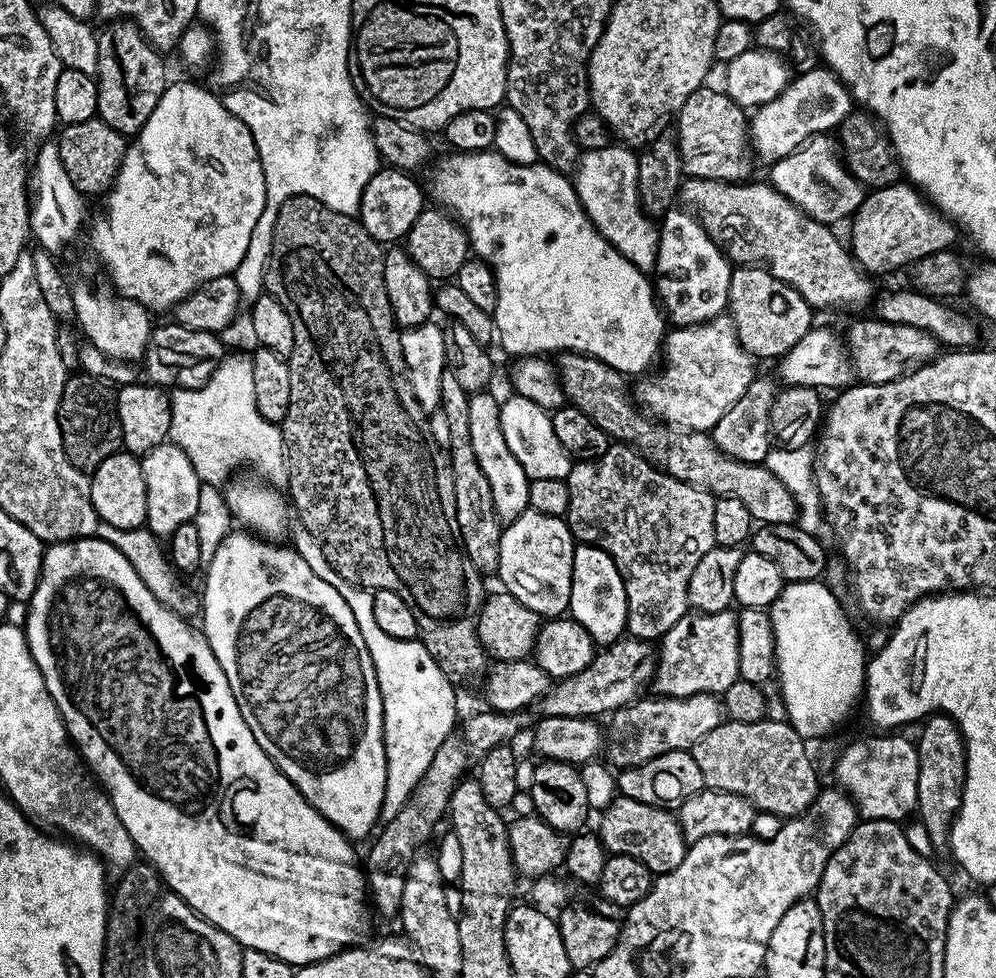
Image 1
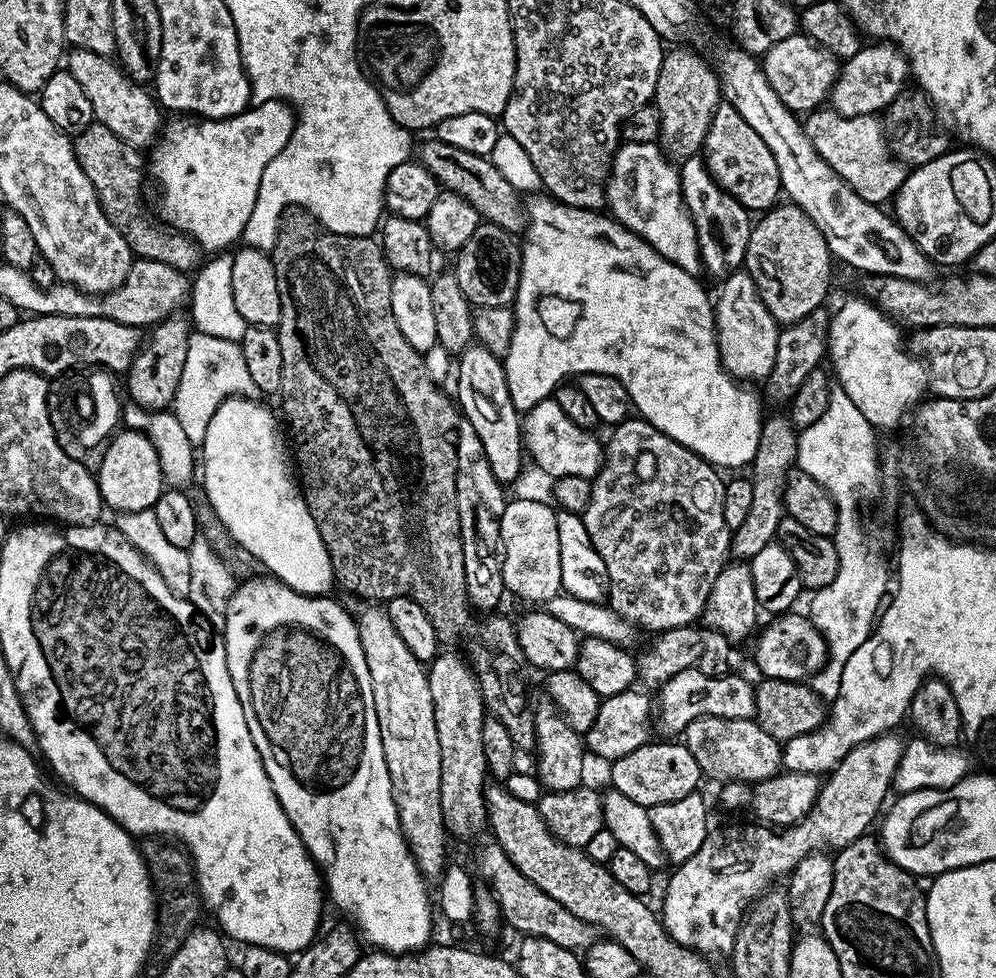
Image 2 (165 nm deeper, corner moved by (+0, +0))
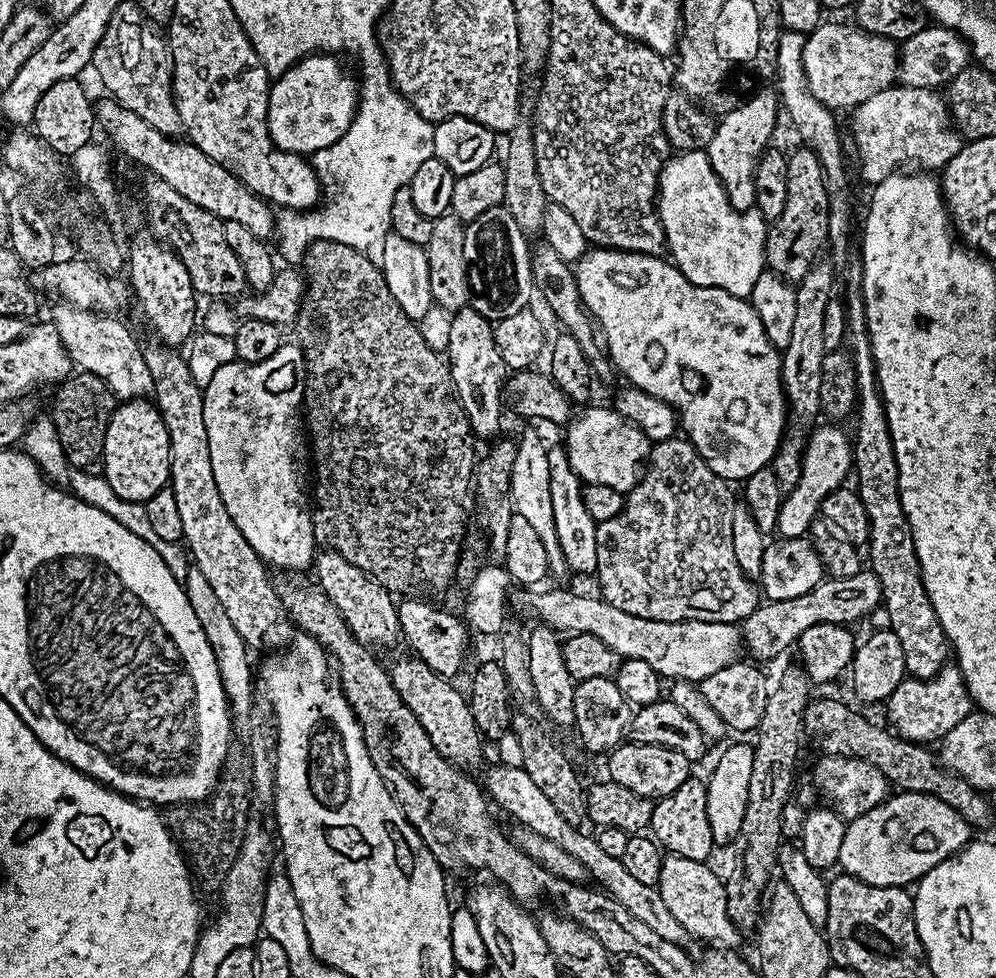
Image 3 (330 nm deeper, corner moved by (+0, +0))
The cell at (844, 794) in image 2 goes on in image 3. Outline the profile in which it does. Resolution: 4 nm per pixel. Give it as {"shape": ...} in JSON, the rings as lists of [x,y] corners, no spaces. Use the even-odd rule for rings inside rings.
{"shape":[[[952,662],[945,664],[944,669],[929,680],[901,680],[899,686],[888,695],[886,707],[889,720],[887,723],[891,731],[903,740],[913,740],[922,745],[927,745],[928,740],[939,741],[974,710],[972,695],[964,685],[964,676]]]}

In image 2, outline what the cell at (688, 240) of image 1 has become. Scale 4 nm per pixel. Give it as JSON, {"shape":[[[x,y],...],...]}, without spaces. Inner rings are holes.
{"shape":[[[696,155],[679,165],[680,185],[684,191],[684,205],[696,227],[696,237],[700,247],[700,263],[703,271],[712,276],[727,278],[733,272],[741,271],[746,246],[750,242],[753,213],[742,206],[735,196],[730,195],[710,174],[703,155]]]}

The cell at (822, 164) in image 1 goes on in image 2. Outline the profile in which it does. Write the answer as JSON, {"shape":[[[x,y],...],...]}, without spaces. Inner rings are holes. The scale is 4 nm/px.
{"shape":[[[821,106],[815,112],[807,113],[803,121],[814,150],[826,158],[829,166],[845,180],[866,202],[887,205],[907,178],[909,169],[903,160],[892,153],[884,126],[879,115],[843,116],[833,112],[831,107]]]}

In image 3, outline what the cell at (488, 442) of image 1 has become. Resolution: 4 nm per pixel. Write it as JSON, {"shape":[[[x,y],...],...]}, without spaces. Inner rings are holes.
{"shape":[[[471,306],[460,309],[451,319],[446,356],[452,369],[452,387],[460,397],[460,404],[464,407],[473,433],[477,437],[495,437],[495,432],[500,428],[500,404],[502,408],[506,369],[502,354],[498,354],[498,346],[494,346],[492,324]]]}

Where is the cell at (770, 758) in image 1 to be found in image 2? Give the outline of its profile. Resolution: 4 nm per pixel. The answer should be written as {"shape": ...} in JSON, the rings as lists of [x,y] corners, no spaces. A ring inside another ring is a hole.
{"shape":[[[703,716],[690,722],[690,726],[686,726],[686,730],[682,733],[682,743],[690,750],[690,754],[694,754],[694,762],[698,762],[705,773],[713,772],[716,776],[724,776],[725,781],[755,782],[765,780],[776,775],[782,768],[781,741],[766,734],[766,730],[762,730],[762,726],[757,724],[755,719],[731,720],[721,716]]]}

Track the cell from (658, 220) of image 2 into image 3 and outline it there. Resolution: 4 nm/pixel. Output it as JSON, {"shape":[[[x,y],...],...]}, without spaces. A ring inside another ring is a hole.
{"shape":[[[707,151],[680,152],[673,160],[663,161],[658,172],[658,208],[659,204],[658,223],[664,228],[666,252],[681,274],[694,286],[721,288],[735,296],[751,297],[754,282],[766,270],[764,243],[768,237],[768,224],[761,212],[738,212],[730,206],[724,185],[708,161]]]}

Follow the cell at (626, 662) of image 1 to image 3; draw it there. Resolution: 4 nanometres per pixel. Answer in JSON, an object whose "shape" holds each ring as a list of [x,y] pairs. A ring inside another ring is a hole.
{"shape":[[[861,570],[850,578],[833,580],[825,578],[820,581],[814,590],[801,594],[799,598],[786,598],[785,600],[768,600],[760,602],[750,617],[751,623],[756,623],[757,632],[751,628],[751,623],[744,622],[739,625],[743,647],[749,652],[751,659],[756,662],[775,656],[780,656],[788,647],[795,645],[810,626],[819,624],[843,624],[852,626],[855,620],[871,614],[875,608],[882,604],[880,583],[870,570]]]}

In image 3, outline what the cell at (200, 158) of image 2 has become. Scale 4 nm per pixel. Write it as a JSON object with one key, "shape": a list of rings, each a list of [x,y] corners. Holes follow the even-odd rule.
{"shape":[[[332,54],[306,56],[299,64],[275,77],[274,83],[268,89],[268,133],[275,148],[280,148],[283,152],[315,154],[338,142],[338,138],[346,134],[350,122],[356,118],[358,84],[344,73],[343,66],[336,58]]]}

